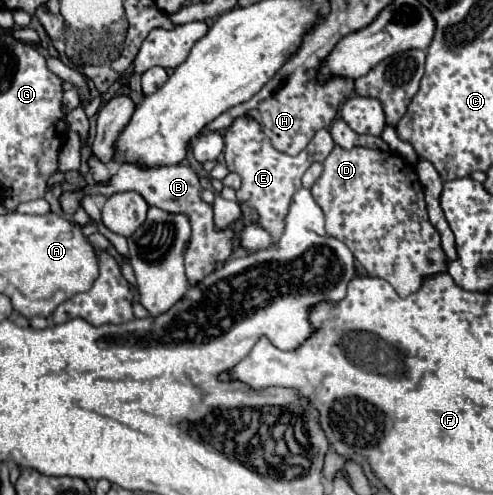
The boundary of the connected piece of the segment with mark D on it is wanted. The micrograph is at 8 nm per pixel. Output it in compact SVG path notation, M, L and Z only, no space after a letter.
M335 146L323 162L323 174L313 184L311 194L325 214L325 230L329 236L343 240L353 256L363 264L369 276L379 276L387 280L399 296L409 296L421 288L425 276L447 270L447 258L441 248L439 232L431 226L425 208L425 194L415 174L415 168L405 164L399 154L391 150L371 150L371 148L351 148L345 150Z

